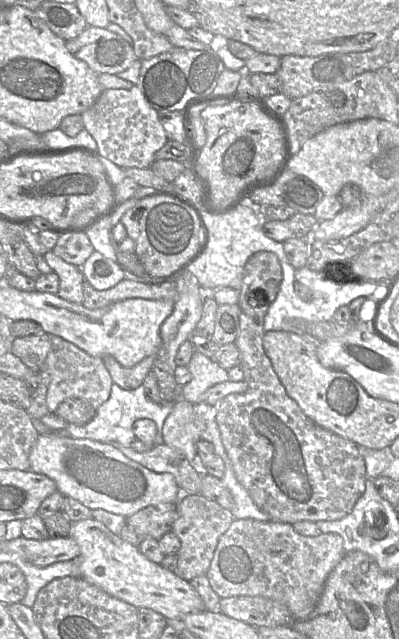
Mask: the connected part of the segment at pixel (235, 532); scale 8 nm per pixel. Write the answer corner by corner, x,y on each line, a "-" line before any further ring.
238,519
233,520
219,538
206,576
211,588
221,599
237,596
266,597
285,605
293,617
293,622
301,621
313,613
328,575
345,554
343,538
337,533
304,536
297,533
289,523

